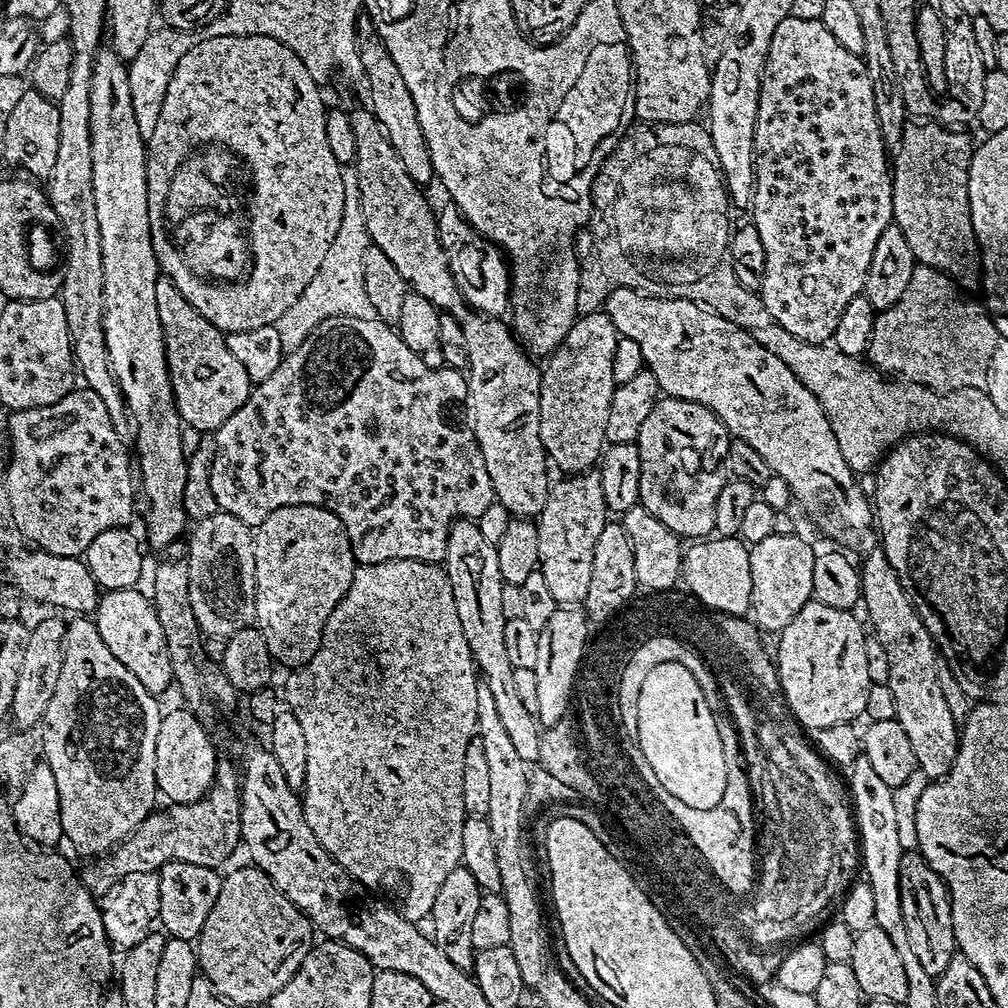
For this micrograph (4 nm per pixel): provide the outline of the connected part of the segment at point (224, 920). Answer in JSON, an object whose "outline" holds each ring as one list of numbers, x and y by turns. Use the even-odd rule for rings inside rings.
{"outline":[[255,866,247,867,236,868,229,876,223,877,218,902,214,902,214,907,196,939,197,967,212,984,212,991,229,1000,233,1006,264,1006,274,994,278,994,278,990,282,990,282,986,286,986,286,982,290,982,290,978,294,978,306,954,310,954,314,947,314,929,312,921,301,914,298,906,294,906,294,902,290,902,290,898,286,898,286,894,282,894,282,890,274,886,274,882,270,882,263,870]]}

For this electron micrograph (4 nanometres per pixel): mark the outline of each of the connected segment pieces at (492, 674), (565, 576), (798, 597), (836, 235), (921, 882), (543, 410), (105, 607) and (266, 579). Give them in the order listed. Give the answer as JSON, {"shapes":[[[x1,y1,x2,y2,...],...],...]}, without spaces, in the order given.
{"shapes":[[[464,518,452,525,452,530,448,533,444,568,448,573,448,581,452,584,454,602,458,606,458,618,462,622,466,642,472,651,472,659,476,661,479,675,486,681,487,691,488,688,492,691,489,692,490,698,496,704,498,716,502,718,506,732,510,734,510,742,514,742,518,754,522,754,524,761,539,761,542,728,541,725,536,725,536,720,532,717,535,715,520,701,518,690,514,686,514,669,504,641,506,621,502,606,502,590,505,583,501,577,496,547,486,542,480,533,479,523]],[[599,475,572,476,551,485,546,506,540,511,538,550,540,551,539,575,544,575,548,592,560,606,576,606,584,601,590,590,590,576,594,570,594,552,610,513,600,485]],[[796,536,762,538,762,542,751,545,750,578,752,579,752,606,754,620,772,634,783,632,784,627,802,610,802,606,813,599,814,558,817,549,811,548]],[[788,15,778,22,774,38,770,38,770,50,764,63,762,86,758,98,758,122,754,126,754,174,756,186,752,190,750,222,762,238,762,250,766,250,766,270,758,291,764,300,764,308,772,315,772,322,782,326,794,338,802,339,806,344,823,344,836,335,838,318,850,306,855,296,861,295,870,270,870,258,874,258,874,246,878,238,892,219,892,175,890,162,880,134,880,127,874,110,874,98,870,80,864,69,863,59,857,53,847,52,836,39,829,34,819,20,802,22]],[[905,851,901,855,900,897,910,950,914,950,922,970,926,970,934,978,939,978,958,952,952,929,952,906,944,881,928,867,919,851]],[[607,311,581,315,572,325,563,343,551,353,548,365,543,365,540,378,540,437,549,461,601,459,609,439,608,419,612,396,616,393,614,382,614,362,616,361,616,342,618,333,612,325]],[[139,587,105,591,96,606,94,623,98,634,102,634,102,642,110,646,110,654,114,654,114,658,118,658,118,662,122,662,122,666,126,666,126,670,130,670,148,692,161,694,174,684,166,634,158,623,151,599,140,591]],[[286,506,274,510,260,523,254,532,254,566,256,567,256,618,255,627,259,628,273,661,285,664,288,670,302,668,314,658,322,642,322,634,330,614,342,602,348,592,358,567,352,547,348,541,342,522,330,510,318,506]]]}

